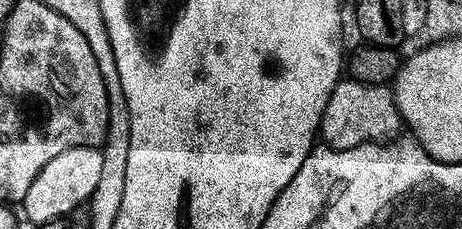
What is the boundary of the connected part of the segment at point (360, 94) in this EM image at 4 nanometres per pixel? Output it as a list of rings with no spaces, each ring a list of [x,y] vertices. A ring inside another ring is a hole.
[[[343,78],[333,87],[328,98],[321,115],[319,136],[328,148],[351,149],[355,145],[381,142],[394,137],[402,122],[392,89],[388,85],[359,83],[352,78]]]

